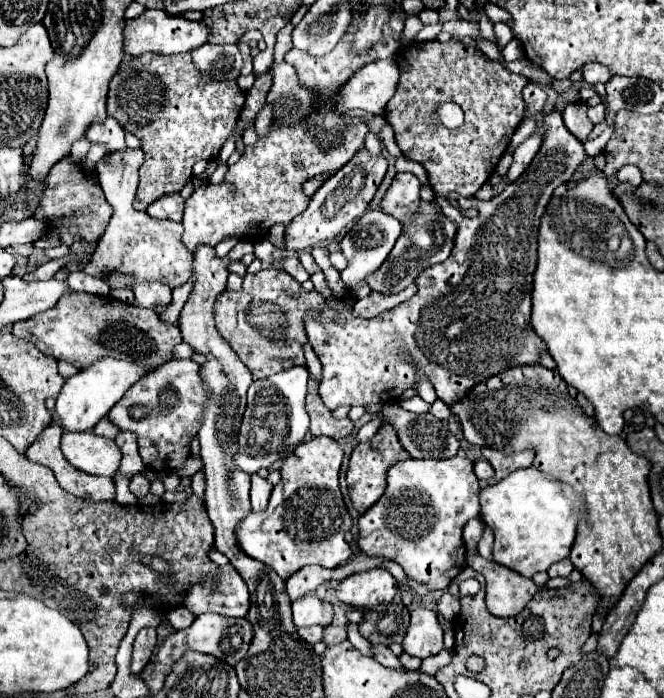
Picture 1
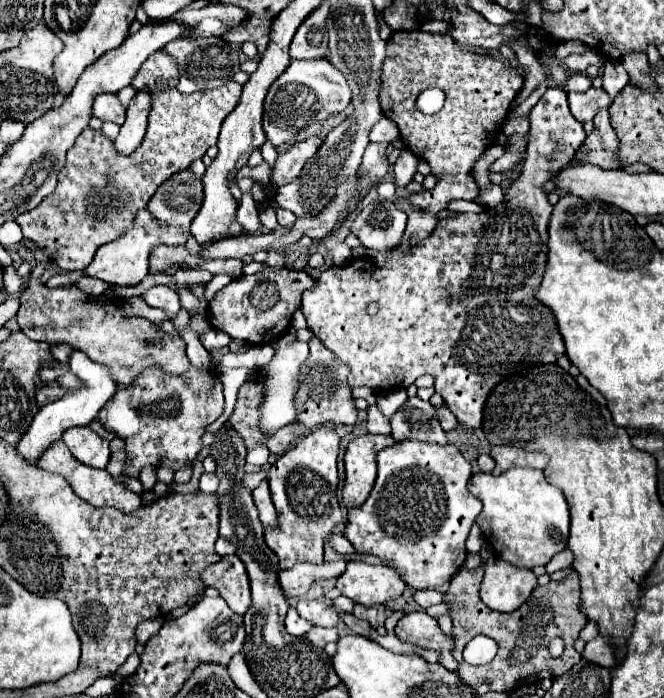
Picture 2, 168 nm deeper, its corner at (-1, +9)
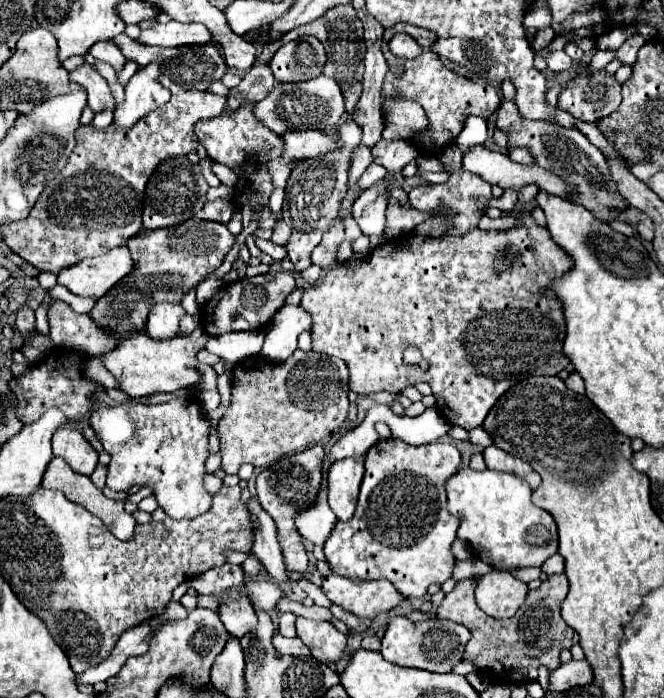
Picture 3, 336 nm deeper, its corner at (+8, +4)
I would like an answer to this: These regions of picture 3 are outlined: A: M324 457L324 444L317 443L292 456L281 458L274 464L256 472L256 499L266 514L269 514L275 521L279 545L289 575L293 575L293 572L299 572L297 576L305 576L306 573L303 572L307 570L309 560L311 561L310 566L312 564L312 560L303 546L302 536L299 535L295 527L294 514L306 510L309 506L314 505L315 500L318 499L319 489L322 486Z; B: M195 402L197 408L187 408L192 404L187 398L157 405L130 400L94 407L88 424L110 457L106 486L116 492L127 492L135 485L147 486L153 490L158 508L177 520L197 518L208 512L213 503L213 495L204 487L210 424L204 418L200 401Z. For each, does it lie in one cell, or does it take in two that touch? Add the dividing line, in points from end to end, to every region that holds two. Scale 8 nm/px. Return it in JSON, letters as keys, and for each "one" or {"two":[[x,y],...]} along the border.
{"A":"one","B":"one"}

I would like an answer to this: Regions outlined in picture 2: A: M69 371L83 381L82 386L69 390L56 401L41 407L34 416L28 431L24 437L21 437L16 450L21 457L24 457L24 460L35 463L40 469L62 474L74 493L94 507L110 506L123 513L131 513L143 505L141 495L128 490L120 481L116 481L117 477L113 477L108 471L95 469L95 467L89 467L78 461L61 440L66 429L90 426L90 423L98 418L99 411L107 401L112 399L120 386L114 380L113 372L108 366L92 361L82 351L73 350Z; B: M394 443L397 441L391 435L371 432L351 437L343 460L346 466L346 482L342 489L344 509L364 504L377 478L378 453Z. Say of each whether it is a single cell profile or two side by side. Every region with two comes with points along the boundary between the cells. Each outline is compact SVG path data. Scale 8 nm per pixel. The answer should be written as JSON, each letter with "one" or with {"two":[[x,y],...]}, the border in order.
{"A":{"two":[[60,440],[54,440],[39,455],[35,462]]},"B":"one"}

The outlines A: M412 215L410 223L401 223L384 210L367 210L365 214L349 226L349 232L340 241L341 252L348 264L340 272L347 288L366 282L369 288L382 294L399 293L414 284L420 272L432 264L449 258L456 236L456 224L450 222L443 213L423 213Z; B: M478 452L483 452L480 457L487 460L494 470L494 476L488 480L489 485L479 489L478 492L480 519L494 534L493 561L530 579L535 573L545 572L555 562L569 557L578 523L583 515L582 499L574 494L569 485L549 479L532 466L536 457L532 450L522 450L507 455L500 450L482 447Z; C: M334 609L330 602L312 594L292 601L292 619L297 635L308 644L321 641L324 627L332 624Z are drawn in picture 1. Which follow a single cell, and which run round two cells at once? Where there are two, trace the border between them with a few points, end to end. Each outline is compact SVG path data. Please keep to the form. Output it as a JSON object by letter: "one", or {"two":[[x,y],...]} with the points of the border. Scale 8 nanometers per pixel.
{"A":{"two":[[402,223],[401,233],[389,253],[364,281]]},"B":{"two":[[531,466],[515,469],[500,480],[489,485]]},"C":{"two":[[296,627],[309,625],[323,627]]}}

